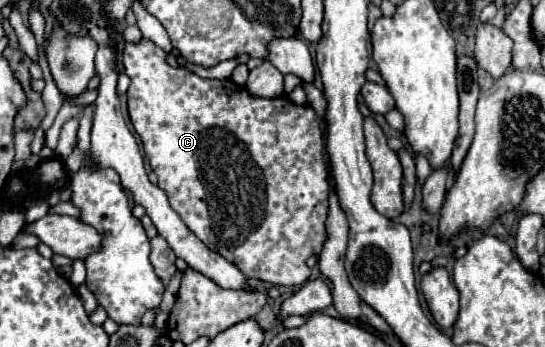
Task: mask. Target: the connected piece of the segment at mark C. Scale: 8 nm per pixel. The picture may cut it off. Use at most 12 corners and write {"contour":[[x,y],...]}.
{"contour":[[126,42],[128,112],[182,222],[298,286],[328,238],[312,106]]}

